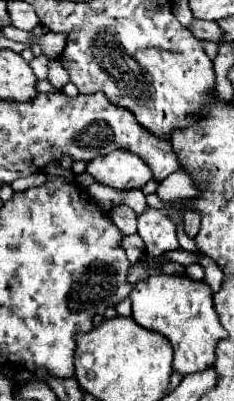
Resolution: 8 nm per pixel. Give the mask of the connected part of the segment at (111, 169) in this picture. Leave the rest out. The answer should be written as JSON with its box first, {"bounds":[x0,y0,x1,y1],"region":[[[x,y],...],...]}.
{"bounds":[86,149,152,189],"region":[[[116,149],[108,155],[100,155],[94,161],[88,163],[86,171],[104,185],[116,187],[116,189],[132,189],[132,187],[144,187],[152,179],[152,171],[148,163],[144,163],[142,157],[138,157],[132,151]]]}

